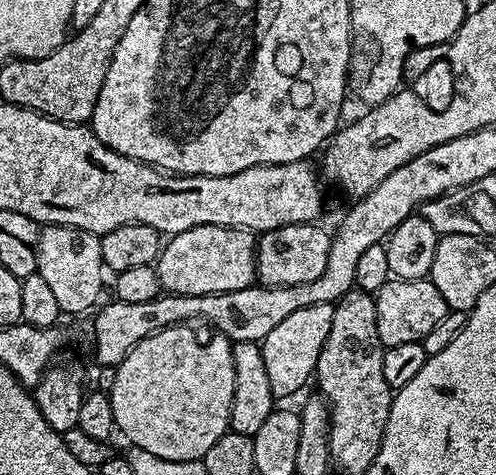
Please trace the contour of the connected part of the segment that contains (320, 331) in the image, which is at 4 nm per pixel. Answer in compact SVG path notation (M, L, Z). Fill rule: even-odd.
M317 303L313 307L301 307L301 311L293 311L289 319L277 323L273 331L261 343L265 355L265 371L269 374L269 387L273 387L276 399L291 397L299 393L315 375L317 359L321 355L321 347L325 347L325 339L329 335L329 326L333 323L332 303Z

